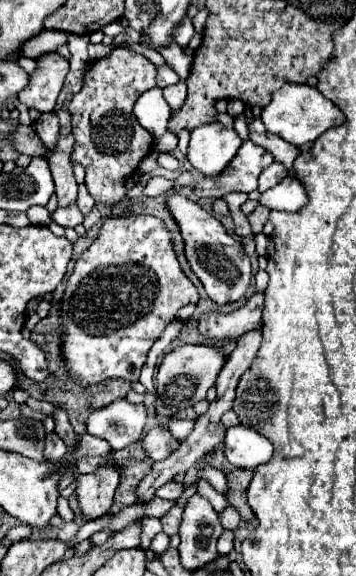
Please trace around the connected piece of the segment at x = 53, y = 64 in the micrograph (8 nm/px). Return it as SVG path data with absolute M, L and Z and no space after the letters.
M49 52L37 58L37 70L31 72L27 88L23 88L17 98L27 108L35 108L39 112L53 112L57 104L57 96L63 88L65 74L69 70L69 62L57 52Z

